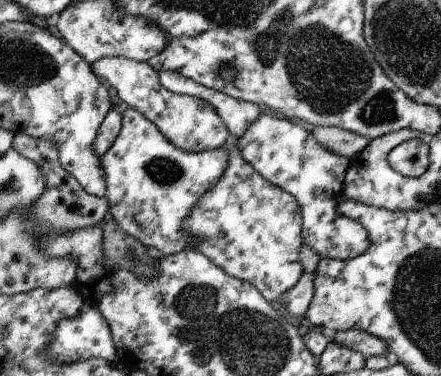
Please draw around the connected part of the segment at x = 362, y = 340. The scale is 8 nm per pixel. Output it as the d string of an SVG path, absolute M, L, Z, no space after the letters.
M351 329L346 331L338 331L328 334L330 342L338 343L344 347L356 350L358 353L363 353L365 358L370 356L384 356L386 354L386 343L380 341L378 337L370 335L365 331Z

